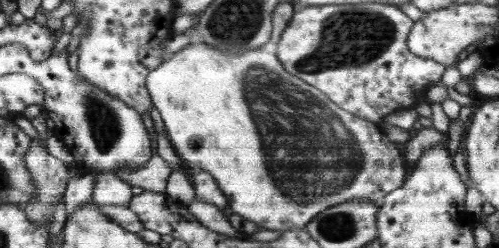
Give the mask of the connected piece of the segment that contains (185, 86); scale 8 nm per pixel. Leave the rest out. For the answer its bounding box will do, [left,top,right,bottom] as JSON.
[146,42,408,230]

